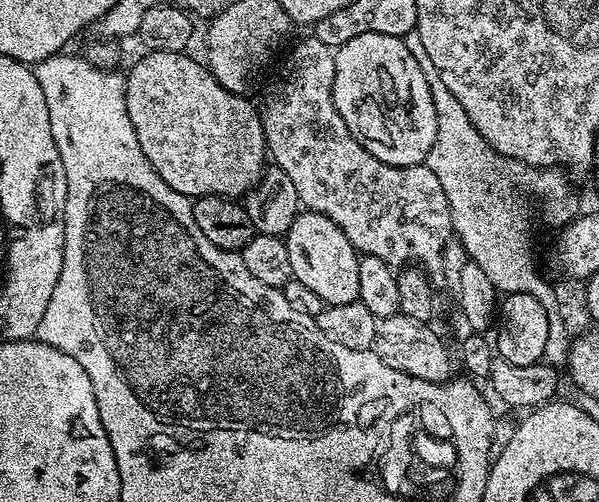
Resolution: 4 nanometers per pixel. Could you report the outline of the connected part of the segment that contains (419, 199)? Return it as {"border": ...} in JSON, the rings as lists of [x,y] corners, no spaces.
{"border":[[[310,34],[307,40],[300,41],[287,54],[282,77],[263,98],[262,104],[260,100],[260,115],[269,159],[280,170],[284,170],[288,178],[292,178],[299,205],[303,209],[332,218],[332,222],[344,230],[344,238],[352,242],[355,252],[362,256],[380,258],[380,262],[395,270],[418,265],[433,274],[442,264],[442,251],[446,243],[452,240],[454,230],[448,198],[444,198],[440,181],[425,163],[401,168],[380,162],[380,158],[372,158],[372,154],[368,154],[368,150],[364,150],[364,146],[352,138],[348,126],[344,126],[344,118],[340,118],[340,112],[332,102],[334,53],[335,49],[324,46],[324,42]]]}

